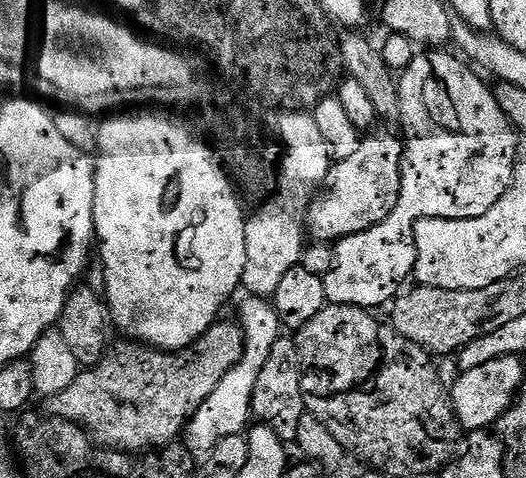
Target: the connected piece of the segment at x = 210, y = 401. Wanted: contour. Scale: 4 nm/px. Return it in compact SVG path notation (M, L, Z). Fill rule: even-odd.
M248 295L242 298L237 313L241 316L239 324L245 336L245 346L235 367L231 367L231 371L223 375L219 387L215 387L215 391L207 395L205 402L193 413L183 430L184 444L193 455L208 455L223 438L236 437L246 432L251 421L250 405L255 379L259 379L259 371L263 371L263 363L267 363L267 355L271 355L271 347L275 347L275 343L283 335L283 326L279 315L273 310L272 300Z

